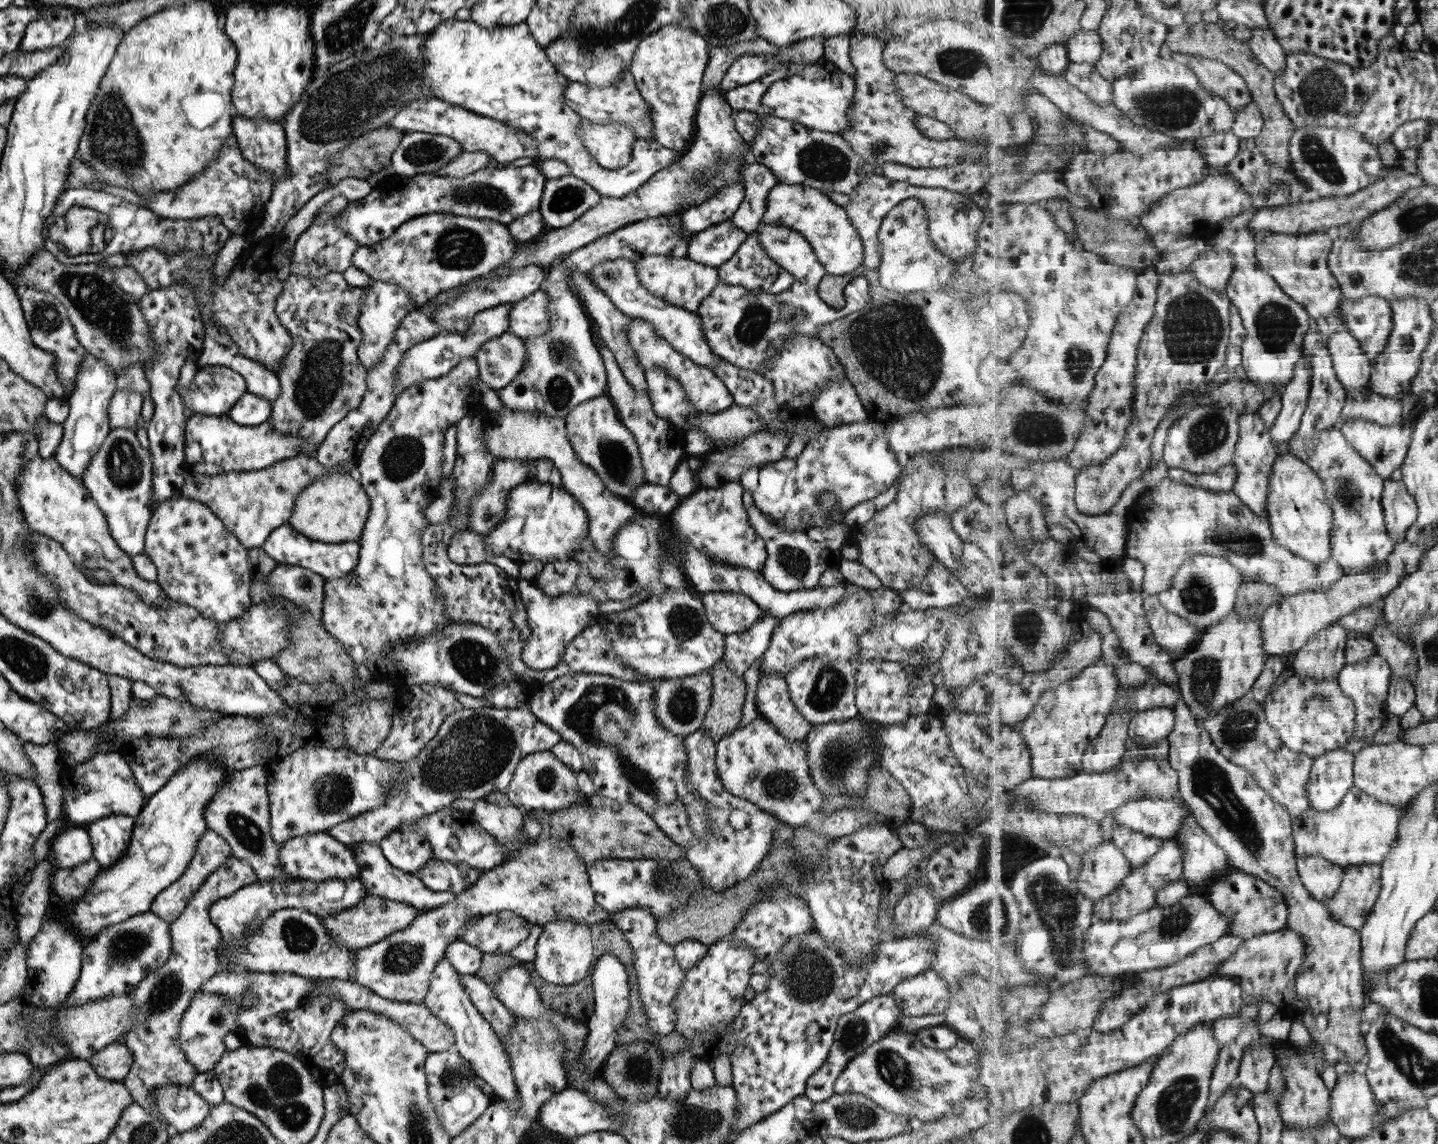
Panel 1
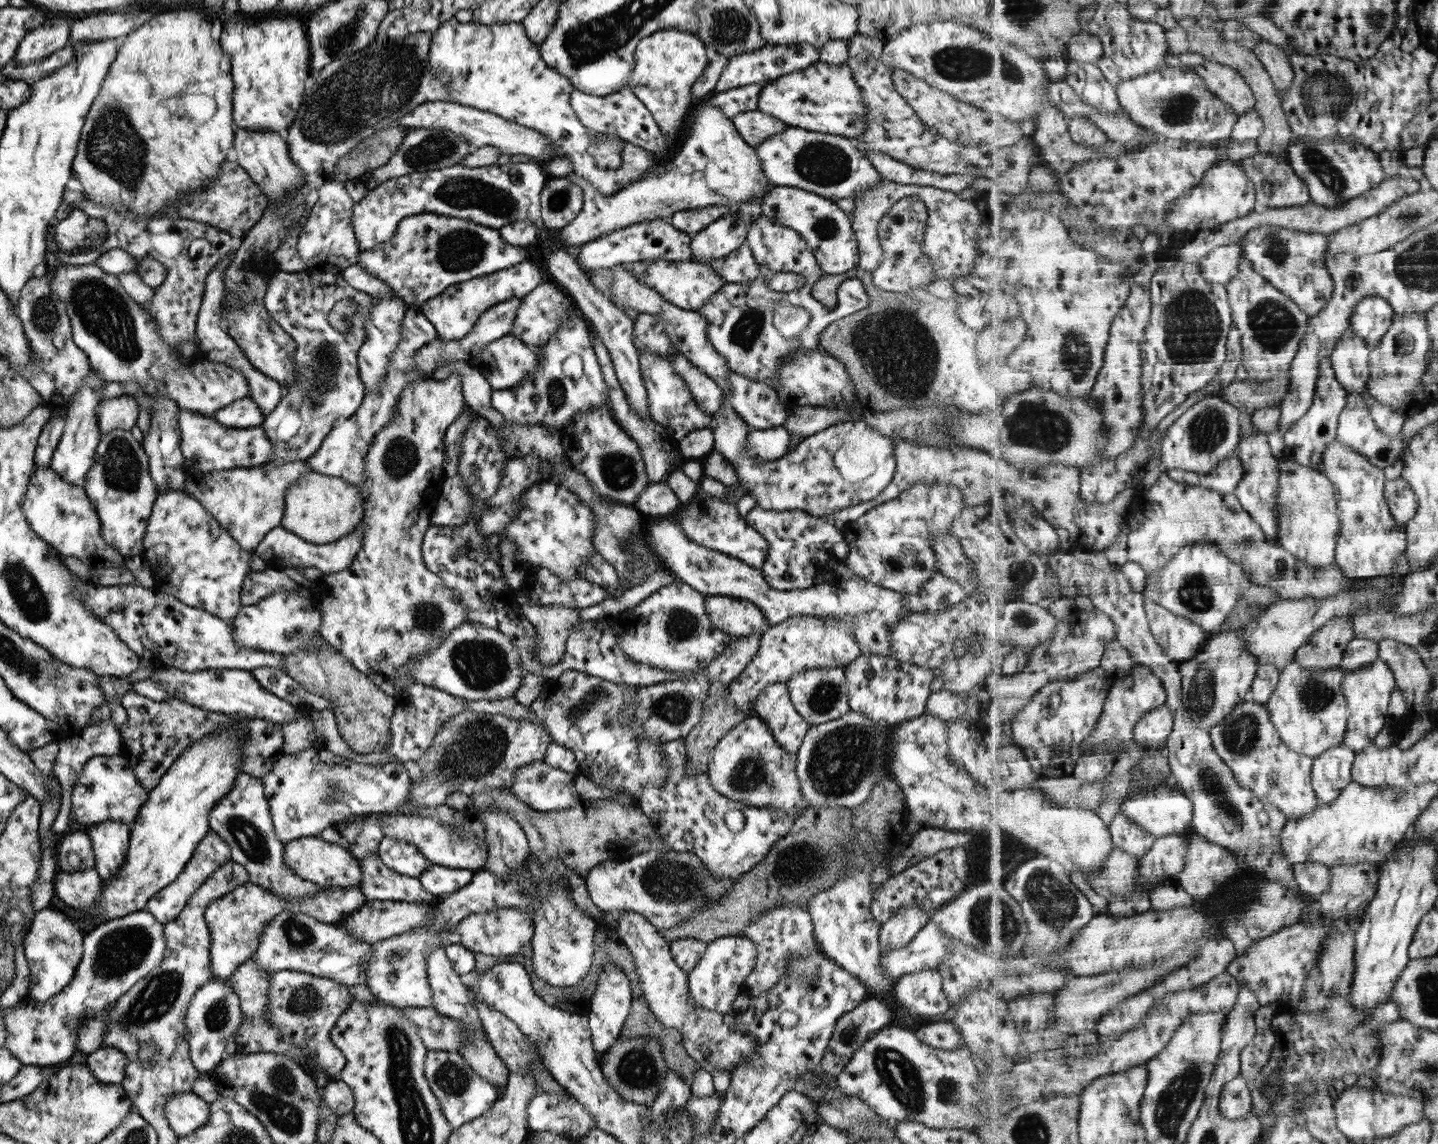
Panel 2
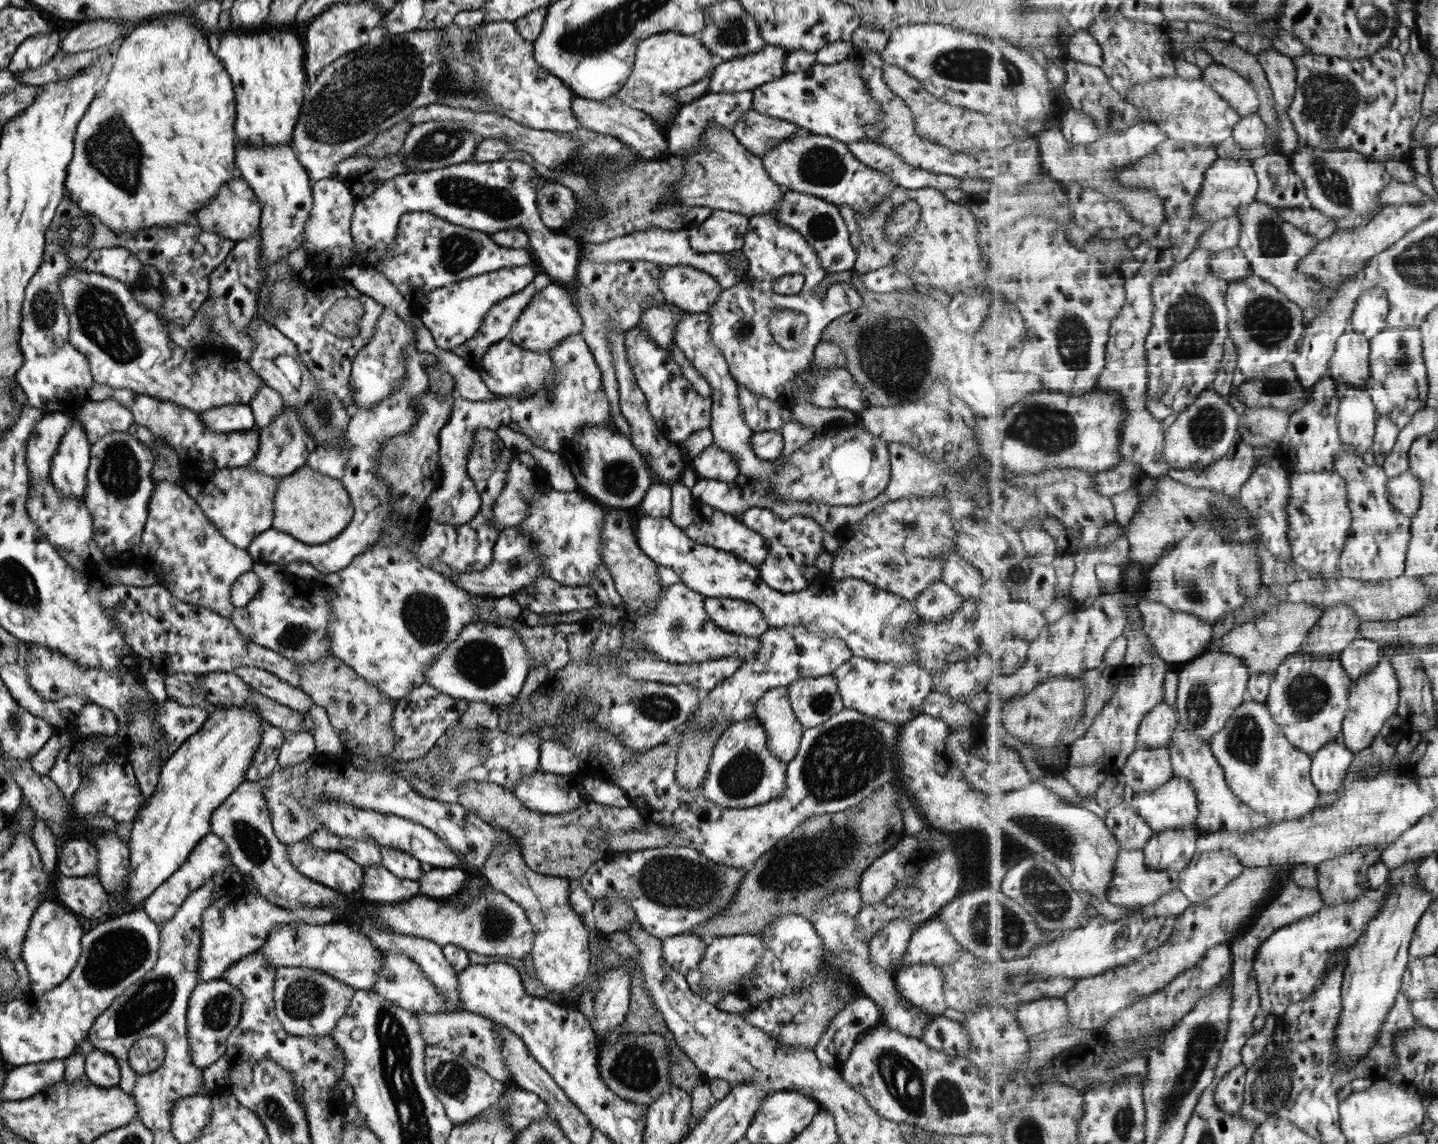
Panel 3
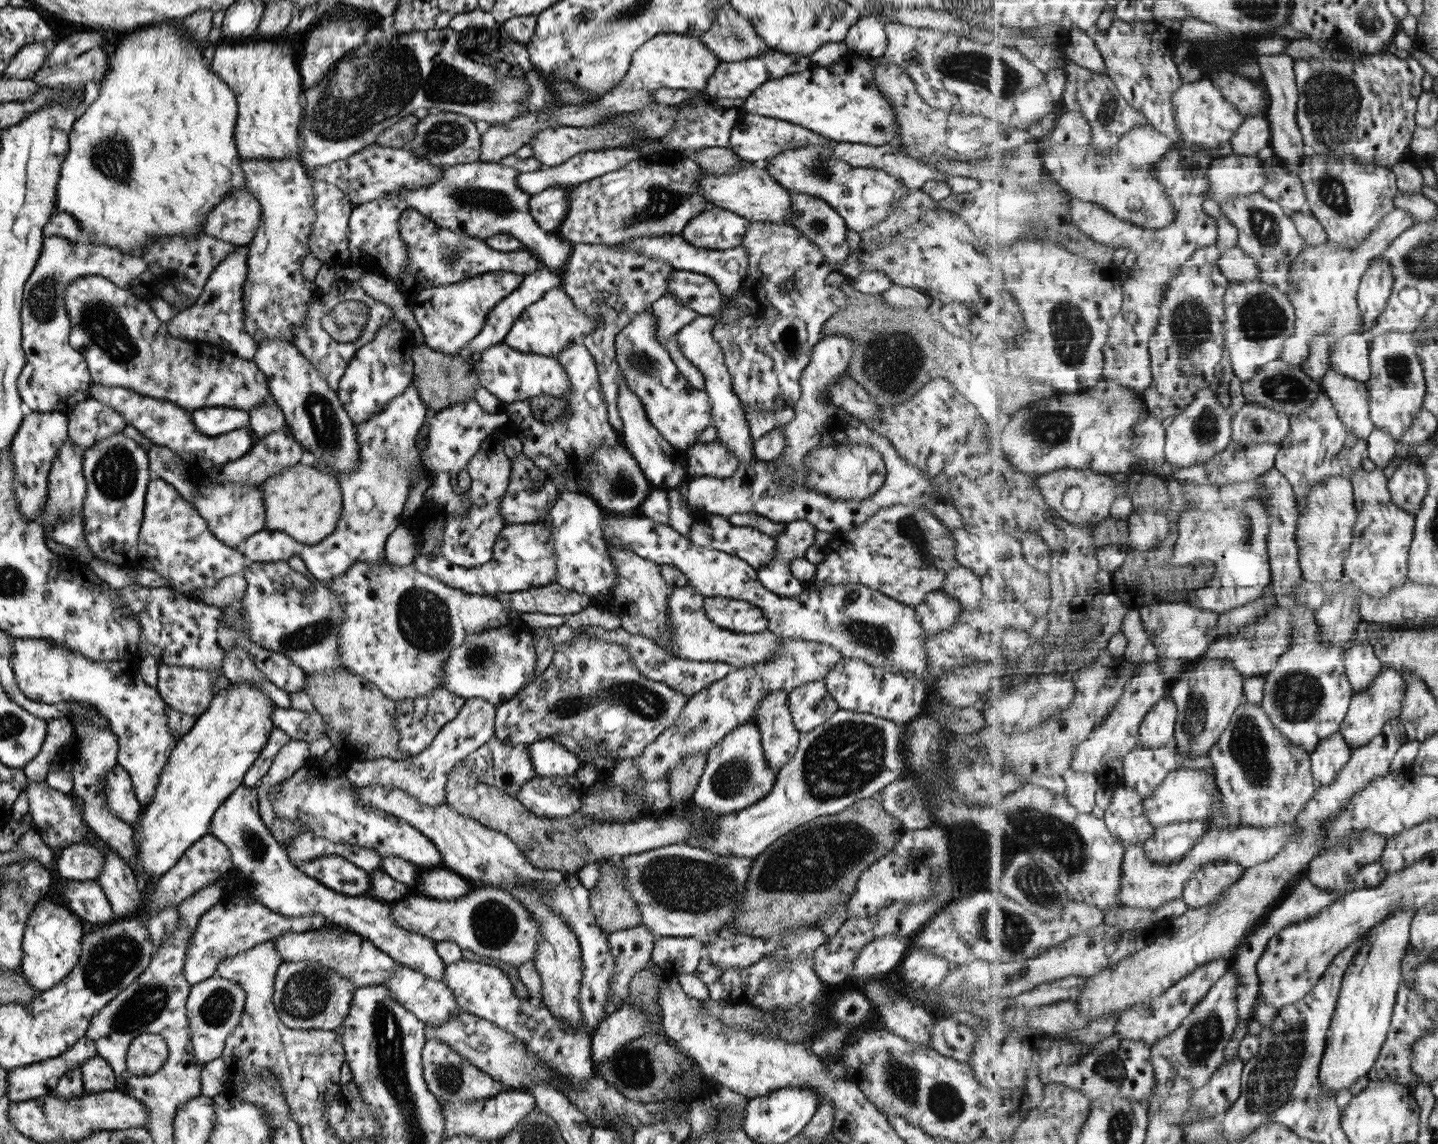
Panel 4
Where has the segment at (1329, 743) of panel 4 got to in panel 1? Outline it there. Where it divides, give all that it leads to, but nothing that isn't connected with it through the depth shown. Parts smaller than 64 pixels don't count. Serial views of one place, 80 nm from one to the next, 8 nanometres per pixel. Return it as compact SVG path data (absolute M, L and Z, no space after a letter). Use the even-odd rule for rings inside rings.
M1337 749L1314 758L1308 784L1311 808L1317 812L1329 812L1343 804L1346 794L1355 786L1355 755Z

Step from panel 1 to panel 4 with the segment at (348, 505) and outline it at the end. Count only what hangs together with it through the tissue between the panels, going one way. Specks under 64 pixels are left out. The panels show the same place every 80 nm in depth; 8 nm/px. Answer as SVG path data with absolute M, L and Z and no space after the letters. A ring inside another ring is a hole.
M297 463L260 483L264 506L264 528L290 536L304 545L317 544L333 532L340 515L341 491L335 476L319 471L315 466Z

